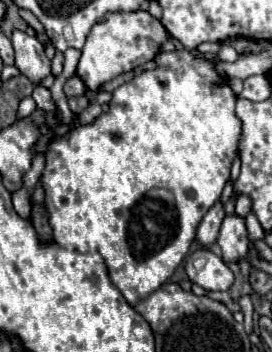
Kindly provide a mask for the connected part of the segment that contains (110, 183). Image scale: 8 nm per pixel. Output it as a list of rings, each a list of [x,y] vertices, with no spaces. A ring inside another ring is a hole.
[[[187,50],[163,52],[155,60],[159,68],[135,76],[113,92],[109,112],[101,114],[93,124],[75,126],[63,136],[55,134],[61,118],[51,92],[35,86],[31,94],[37,108],[45,112],[43,138],[37,152],[45,152],[47,160],[41,182],[55,244],[79,252],[97,250],[107,264],[113,286],[125,296],[129,306],[135,306],[169,280],[187,256],[199,222],[221,198],[241,136],[241,122],[235,116],[237,96],[227,80],[215,72],[211,60],[195,58]]]

